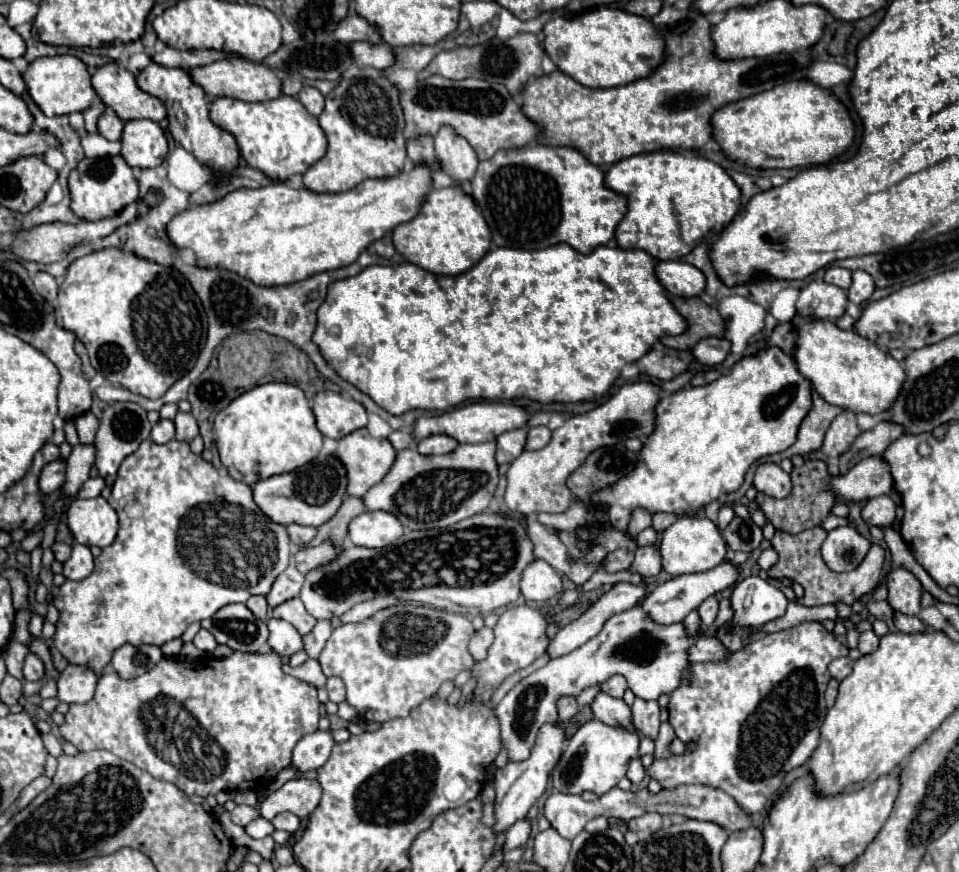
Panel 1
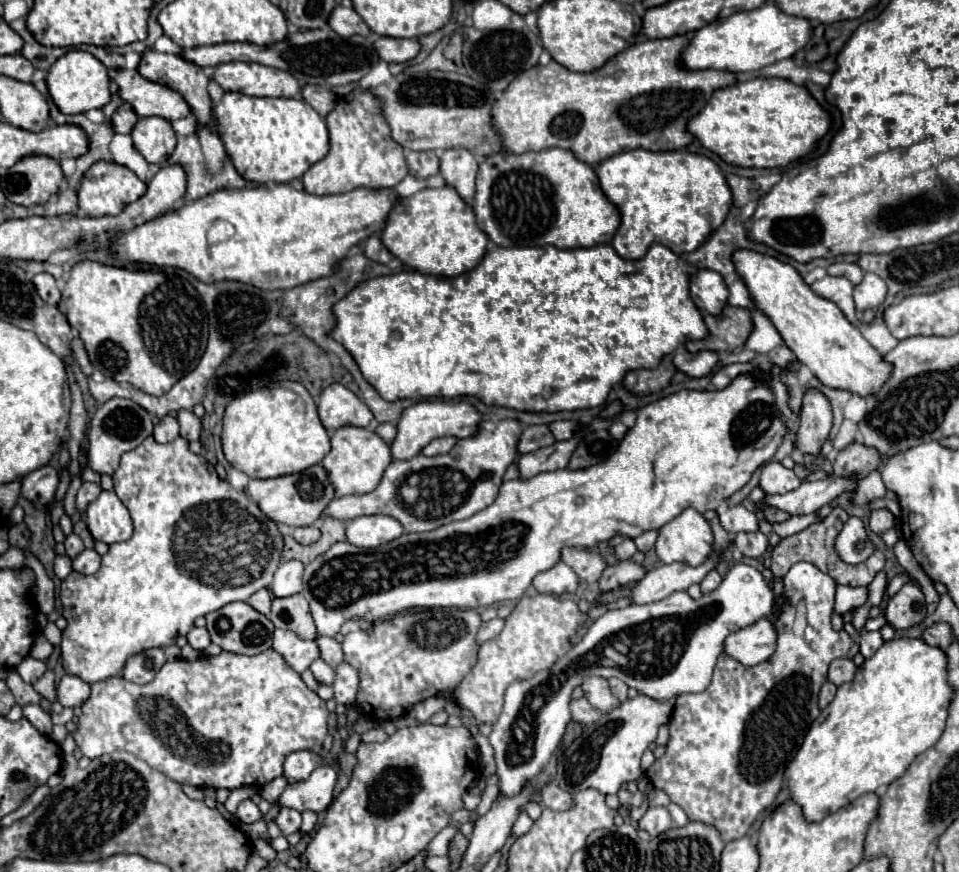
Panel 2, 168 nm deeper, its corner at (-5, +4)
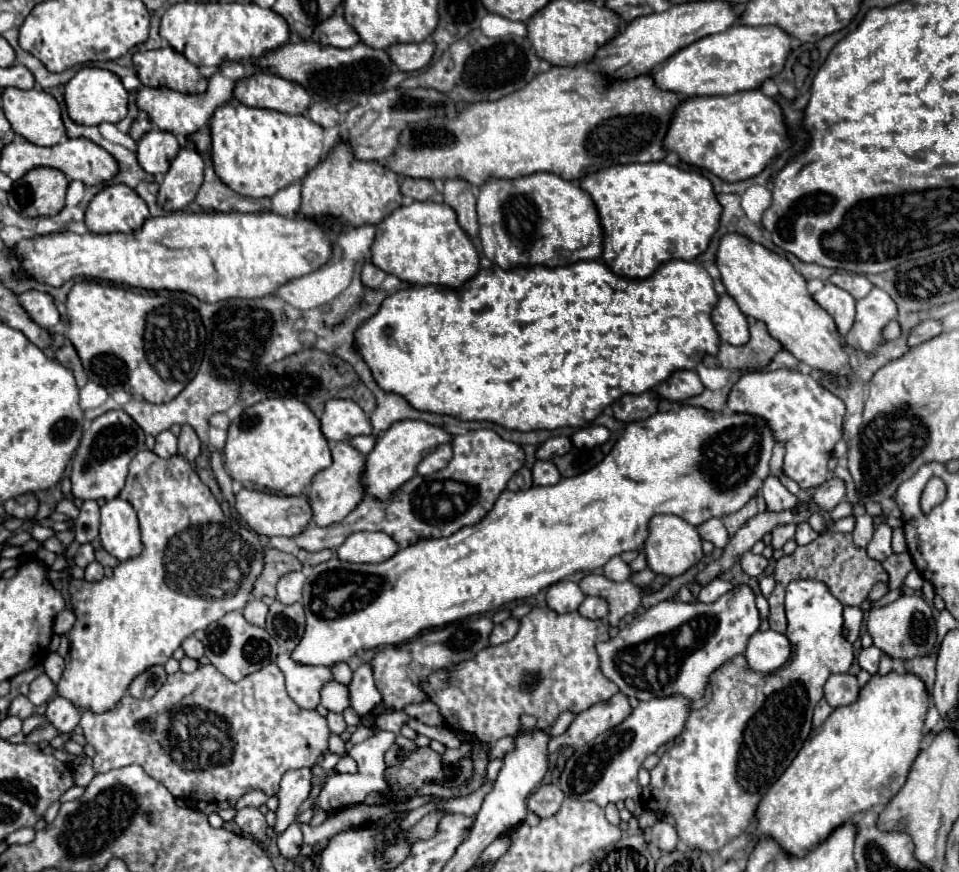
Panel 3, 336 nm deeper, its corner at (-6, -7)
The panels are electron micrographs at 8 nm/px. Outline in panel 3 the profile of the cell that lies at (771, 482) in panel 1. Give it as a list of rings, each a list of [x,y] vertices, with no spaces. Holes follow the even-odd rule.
[[[767,477],[765,483],[763,483],[763,489],[761,489],[763,497],[765,497],[765,503],[767,503],[767,509],[769,511],[785,511],[785,509],[791,509],[793,505],[797,505],[797,497],[791,495],[779,479],[775,477]]]

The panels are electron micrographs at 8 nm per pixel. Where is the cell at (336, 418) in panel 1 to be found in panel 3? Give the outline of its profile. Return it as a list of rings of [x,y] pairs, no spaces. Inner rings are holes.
[[[331,399],[325,403],[321,431],[331,441],[349,441],[355,435],[371,435],[371,421],[351,399]]]

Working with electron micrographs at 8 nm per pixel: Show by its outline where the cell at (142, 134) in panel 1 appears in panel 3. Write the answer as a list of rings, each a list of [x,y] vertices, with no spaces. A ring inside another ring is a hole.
[[[153,129],[147,135],[143,135],[137,147],[139,165],[155,177],[163,175],[169,169],[177,153],[179,153],[179,143],[175,135],[159,129]]]

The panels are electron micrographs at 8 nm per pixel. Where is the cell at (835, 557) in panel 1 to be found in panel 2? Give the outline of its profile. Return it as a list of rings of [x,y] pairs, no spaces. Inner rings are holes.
[[[850,516],[840,534],[836,536],[836,554],[848,564],[862,564],[874,552],[874,542],[870,540],[866,526],[860,518]]]

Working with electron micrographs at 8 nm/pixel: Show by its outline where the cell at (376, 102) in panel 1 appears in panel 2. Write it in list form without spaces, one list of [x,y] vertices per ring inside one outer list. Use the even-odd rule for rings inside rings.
[[[354,88],[336,102],[336,108],[326,116],[330,132],[330,152],[302,176],[304,190],[310,194],[340,194],[354,188],[394,188],[406,174],[406,158],[402,146],[390,138],[390,126],[378,110],[378,98],[372,90]]]

